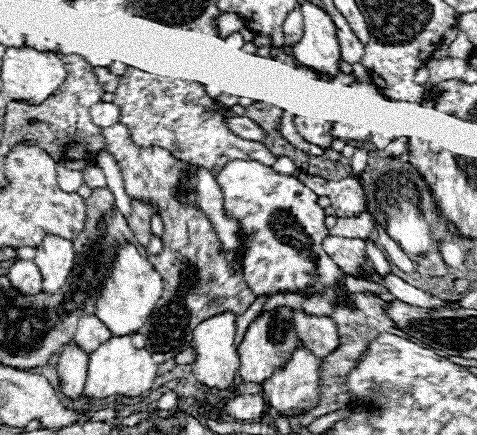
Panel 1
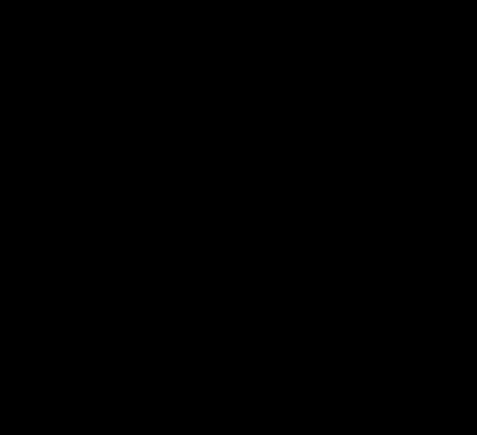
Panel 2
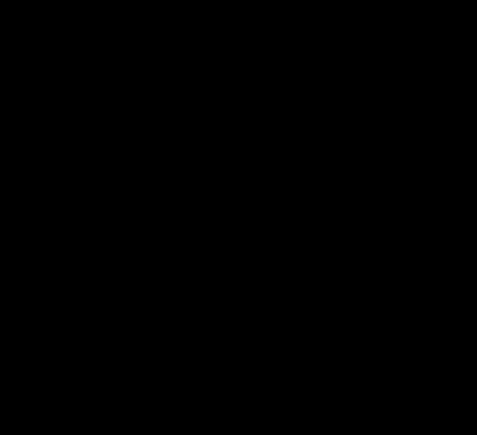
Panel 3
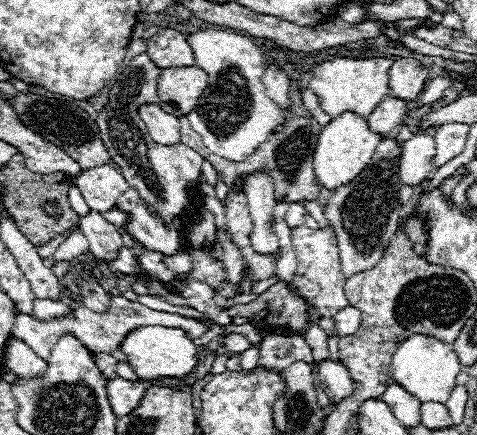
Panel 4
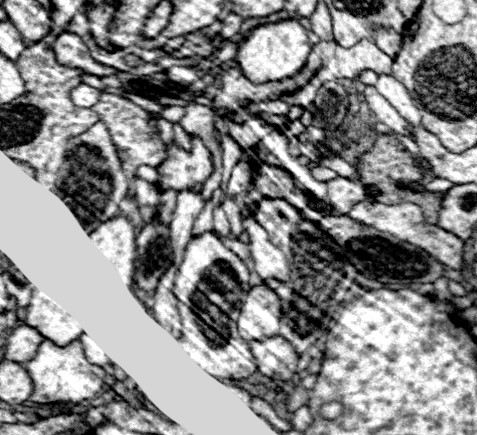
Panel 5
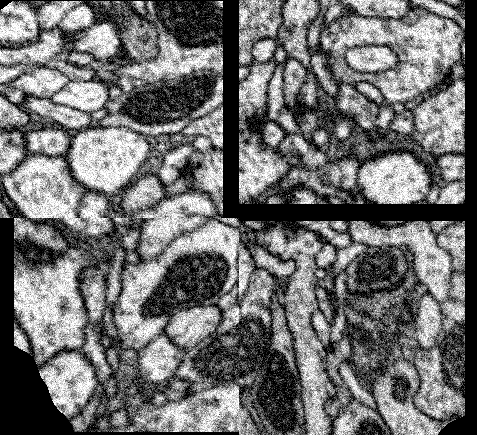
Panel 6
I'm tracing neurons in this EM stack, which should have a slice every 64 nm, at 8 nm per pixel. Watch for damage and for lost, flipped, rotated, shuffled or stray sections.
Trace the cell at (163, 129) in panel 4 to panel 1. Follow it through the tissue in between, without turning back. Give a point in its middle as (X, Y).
(319, 334)

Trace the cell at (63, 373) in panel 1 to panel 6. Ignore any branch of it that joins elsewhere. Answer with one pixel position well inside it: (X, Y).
(6, 151)

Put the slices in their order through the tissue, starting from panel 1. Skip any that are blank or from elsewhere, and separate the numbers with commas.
1, 4, 5, 6

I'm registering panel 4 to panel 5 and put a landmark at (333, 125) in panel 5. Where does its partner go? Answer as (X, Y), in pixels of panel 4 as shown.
(85, 259)

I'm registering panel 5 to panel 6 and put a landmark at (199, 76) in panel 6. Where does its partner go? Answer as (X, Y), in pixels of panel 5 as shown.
(71, 148)

